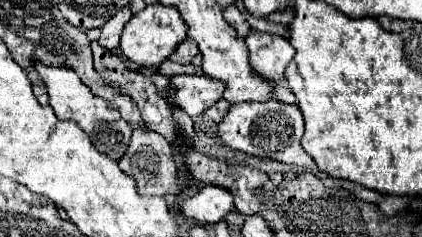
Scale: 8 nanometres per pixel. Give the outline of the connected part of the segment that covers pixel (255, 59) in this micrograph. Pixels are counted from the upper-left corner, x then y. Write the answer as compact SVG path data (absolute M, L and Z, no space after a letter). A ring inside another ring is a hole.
M251 32L247 38L247 48L251 50L251 66L263 74L263 78L271 78L271 82L283 80L283 72L295 56L295 48L283 38L273 34Z

